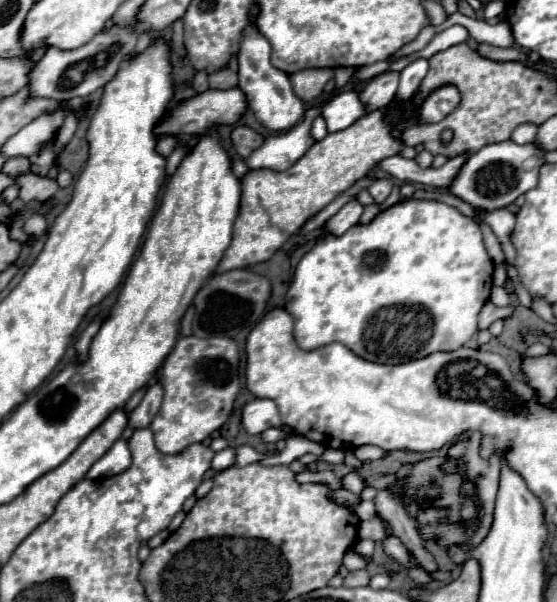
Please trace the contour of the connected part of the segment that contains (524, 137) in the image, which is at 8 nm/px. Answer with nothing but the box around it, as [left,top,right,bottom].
[511,124,536,144]

